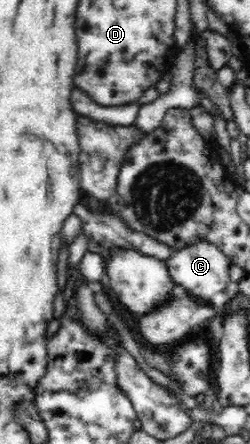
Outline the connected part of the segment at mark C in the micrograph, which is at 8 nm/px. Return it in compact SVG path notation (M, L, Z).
M205 241L174 251L173 255L167 258L166 263L169 275L173 277L174 283L185 287L195 297L213 297L215 293L225 291L227 283L231 281L229 278L229 267L231 265L230 259L219 251L217 246Z

